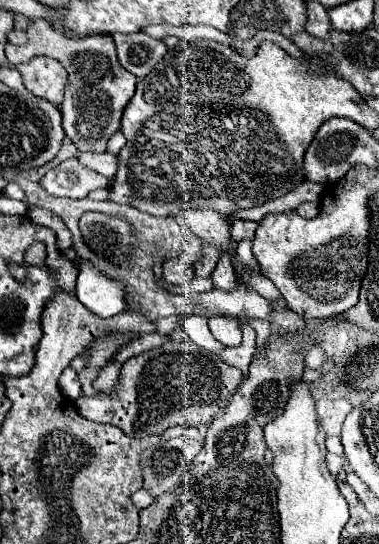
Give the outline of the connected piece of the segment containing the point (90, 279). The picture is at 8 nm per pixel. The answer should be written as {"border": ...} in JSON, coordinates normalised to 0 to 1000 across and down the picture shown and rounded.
{"border":[[[214,480],[214,498],[198,524],[203,550],[245,575],[298,583],[330,568],[325,561],[325,524],[272,509],[245,487]]]}

